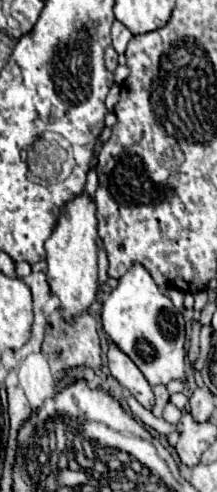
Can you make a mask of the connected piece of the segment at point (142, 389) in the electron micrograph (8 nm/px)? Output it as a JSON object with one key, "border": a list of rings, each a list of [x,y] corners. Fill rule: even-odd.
{"border":[[[110,342],[110,350],[108,350],[108,366],[112,376],[130,390],[130,394],[148,410],[154,408],[154,392],[152,386],[148,384],[148,380],[144,378],[144,374],[138,370],[138,366],[124,354],[118,350],[118,346],[114,346]]]}

